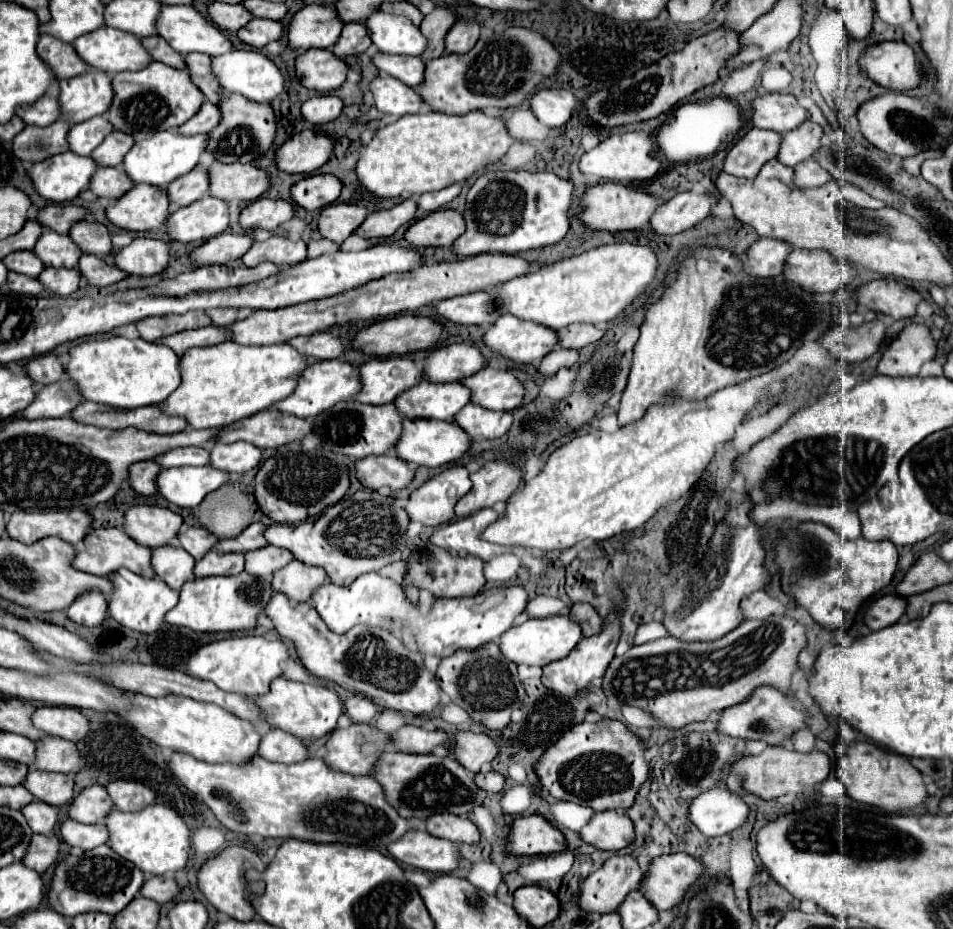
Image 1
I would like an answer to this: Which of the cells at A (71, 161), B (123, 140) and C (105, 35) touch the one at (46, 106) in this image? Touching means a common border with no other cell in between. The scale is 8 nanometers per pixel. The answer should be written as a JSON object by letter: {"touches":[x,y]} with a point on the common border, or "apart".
{"A":"apart","B":"apart","C":"apart"}

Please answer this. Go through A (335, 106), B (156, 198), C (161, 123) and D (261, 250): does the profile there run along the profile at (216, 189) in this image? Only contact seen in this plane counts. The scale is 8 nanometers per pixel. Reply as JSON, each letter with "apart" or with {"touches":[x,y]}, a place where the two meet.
{"A":"apart","B":"apart","C":"apart","D":"apart"}

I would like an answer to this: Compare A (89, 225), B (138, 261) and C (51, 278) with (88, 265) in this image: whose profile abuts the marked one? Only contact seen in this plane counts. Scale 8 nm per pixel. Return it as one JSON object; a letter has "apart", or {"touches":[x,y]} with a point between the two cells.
{"A":{"touches":[93,254]},"B":{"touches":[121,269]},"C":{"touches":[80,273]}}

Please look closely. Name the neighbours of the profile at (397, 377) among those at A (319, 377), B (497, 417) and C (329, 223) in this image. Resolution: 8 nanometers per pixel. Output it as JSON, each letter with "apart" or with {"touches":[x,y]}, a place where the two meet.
{"A":{"touches":[360,382]},"B":"apart","C":"apart"}

